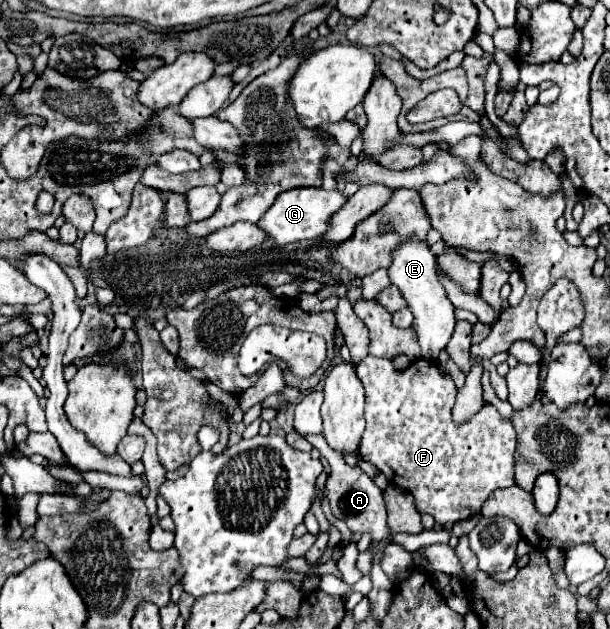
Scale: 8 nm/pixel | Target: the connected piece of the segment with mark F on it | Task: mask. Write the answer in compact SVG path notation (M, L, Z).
M367 356L357 364L357 376L365 388L367 428L359 454L375 464L387 480L415 498L419 512L427 512L441 526L479 514L483 502L497 488L509 488L513 480L515 430L497 408L485 404L469 424L457 426L451 418L457 388L431 360L415 360L407 370L395 370L391 360Z

